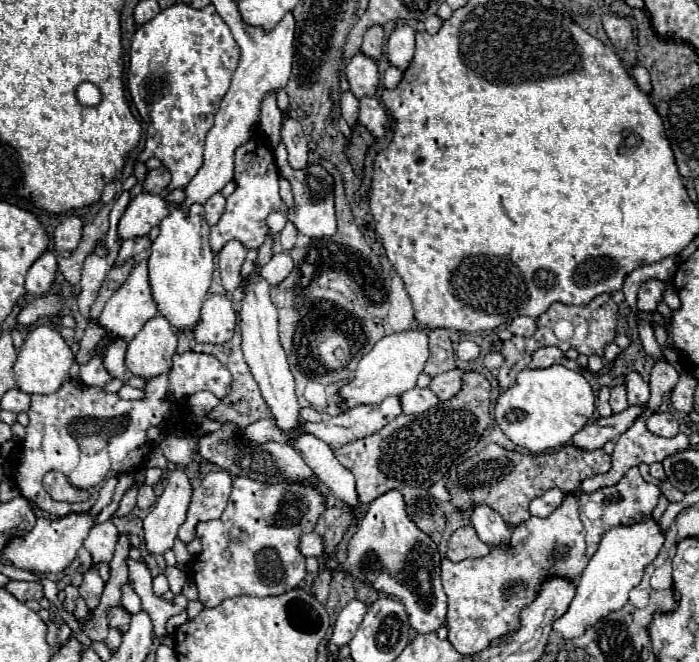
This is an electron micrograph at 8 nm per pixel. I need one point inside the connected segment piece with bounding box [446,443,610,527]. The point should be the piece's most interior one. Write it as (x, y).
(507, 481)

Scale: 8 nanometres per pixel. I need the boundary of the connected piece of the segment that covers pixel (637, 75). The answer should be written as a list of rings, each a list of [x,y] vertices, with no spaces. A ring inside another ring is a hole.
[[[636,63],[636,65],[632,67],[632,75],[634,75],[634,79],[636,79],[638,87],[640,87],[642,91],[650,93],[650,89],[652,89],[652,87],[650,87],[650,75],[648,75],[648,71]]]

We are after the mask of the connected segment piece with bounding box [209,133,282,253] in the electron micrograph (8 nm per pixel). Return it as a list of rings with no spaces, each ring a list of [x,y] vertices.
[[[256,133],[246,145],[238,149],[236,159],[236,185],[238,189],[228,197],[226,211],[222,219],[210,228],[209,245],[214,253],[218,253],[226,241],[238,239],[246,247],[260,247],[266,241],[266,217],[280,209],[282,199],[278,193],[278,167],[274,163],[274,155],[266,145],[266,137],[262,139]]]

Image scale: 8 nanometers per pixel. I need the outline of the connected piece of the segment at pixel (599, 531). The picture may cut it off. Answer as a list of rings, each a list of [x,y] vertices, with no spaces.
[[[632,467],[626,471],[620,483],[612,487],[604,487],[596,493],[584,493],[580,497],[580,519],[586,529],[586,545],[588,545],[588,557],[592,557],[600,545],[600,539],[606,531],[618,525],[632,525],[632,523],[642,523],[652,517],[652,511],[658,503],[658,497],[662,495],[660,487],[654,483],[648,483],[642,479],[638,467]]]

